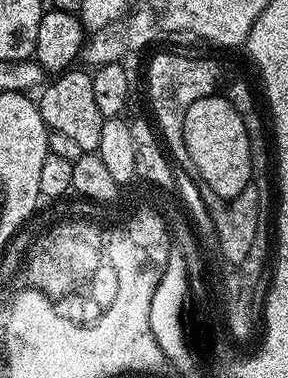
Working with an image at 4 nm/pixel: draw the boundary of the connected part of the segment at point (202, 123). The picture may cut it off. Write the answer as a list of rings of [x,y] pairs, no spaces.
[[[223,94],[204,96],[190,105],[186,112],[184,129],[184,140],[186,149],[190,153],[190,163],[198,165],[202,172],[202,181],[207,181],[214,188],[214,193],[223,199],[236,199],[242,189],[246,189],[253,182],[250,161],[250,137],[244,124],[244,118],[234,109],[231,99]]]

